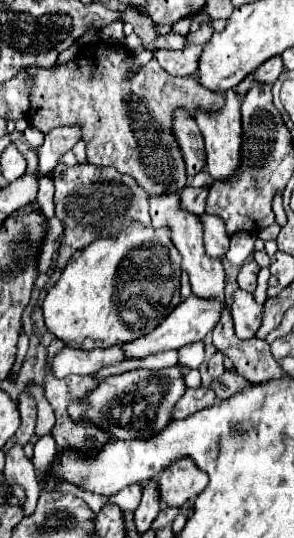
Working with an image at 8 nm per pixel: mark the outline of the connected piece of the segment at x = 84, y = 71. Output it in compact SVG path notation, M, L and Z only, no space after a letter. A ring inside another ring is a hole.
M98 45L98 47L88 49L82 57L72 59L66 65L46 69L44 73L42 73L42 69L36 69L36 67L24 67L30 73L28 77L32 81L28 123L32 127L36 127L38 131L42 131L44 135L56 127L62 127L62 125L80 125L80 131L82 131L80 139L86 143L88 163L100 165L100 167L112 165L118 173L130 175L146 191L148 197L182 191L188 185L188 177L186 177L186 165L184 165L184 159L180 153L180 145L178 145L178 141L174 137L174 129L172 129L174 111L184 109L190 113L190 117L194 117L194 113L198 109L206 111L206 113L214 113L224 107L226 99L222 93L204 91L204 87L198 87L198 83L192 77L168 75L158 63L140 67L140 71L134 75L134 79L128 81L124 75L128 73L128 67L132 63L134 63L134 57L130 53L122 53L122 49L116 49L110 45ZM168 163L180 163L180 169L176 169Z

